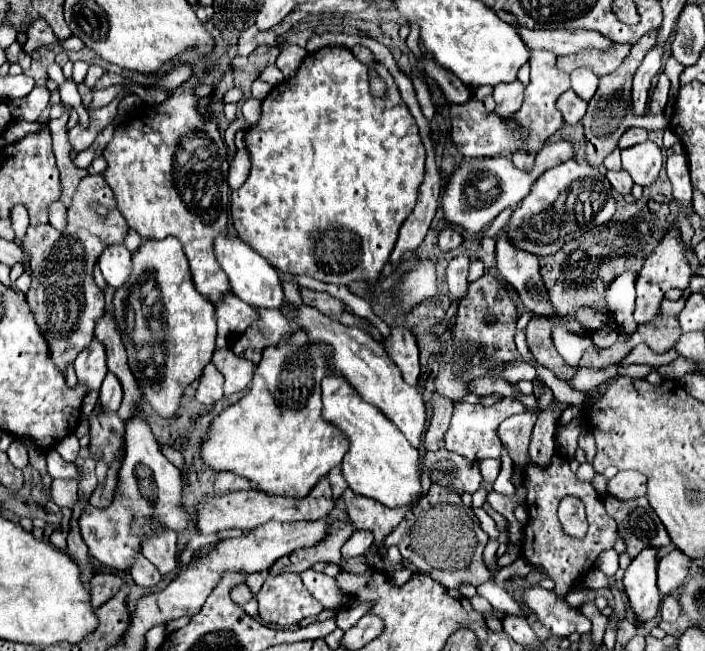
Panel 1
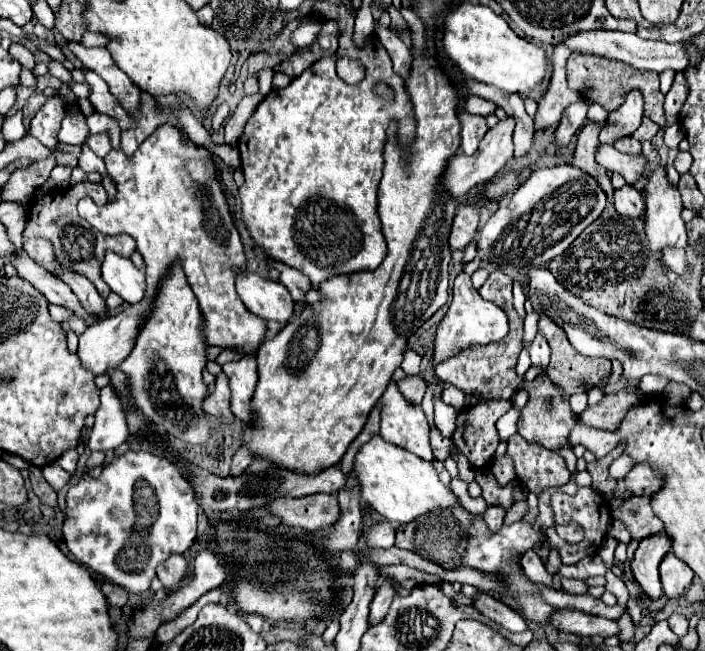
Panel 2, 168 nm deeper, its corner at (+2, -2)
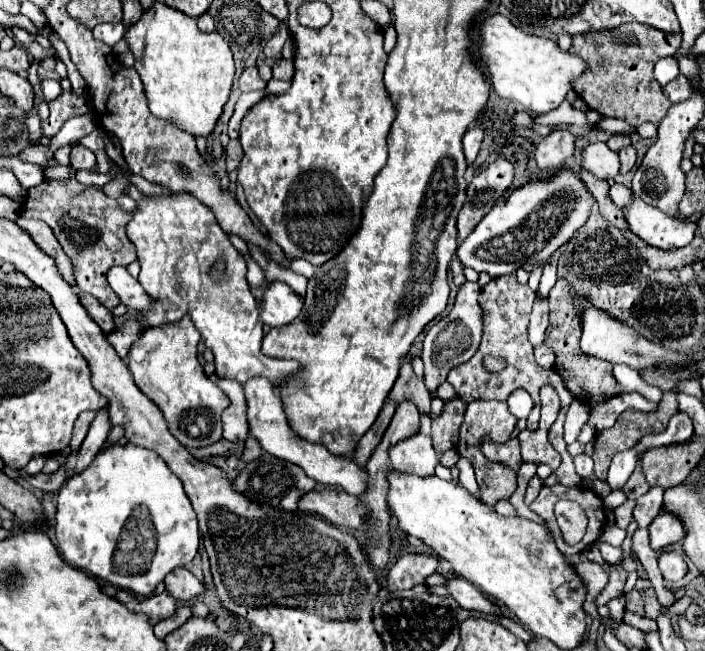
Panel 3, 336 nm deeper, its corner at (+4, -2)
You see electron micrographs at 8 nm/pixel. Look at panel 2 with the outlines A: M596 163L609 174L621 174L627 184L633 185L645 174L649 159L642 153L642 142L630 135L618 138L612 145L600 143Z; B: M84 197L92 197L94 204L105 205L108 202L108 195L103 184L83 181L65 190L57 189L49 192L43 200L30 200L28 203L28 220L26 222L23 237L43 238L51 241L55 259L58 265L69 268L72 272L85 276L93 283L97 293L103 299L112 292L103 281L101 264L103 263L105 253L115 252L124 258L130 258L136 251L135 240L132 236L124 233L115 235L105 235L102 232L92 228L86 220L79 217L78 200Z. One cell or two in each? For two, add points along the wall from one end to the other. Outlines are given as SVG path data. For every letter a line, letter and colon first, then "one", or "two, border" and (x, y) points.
A: two, border (611, 145), (628, 154), (641, 153)
B: one

